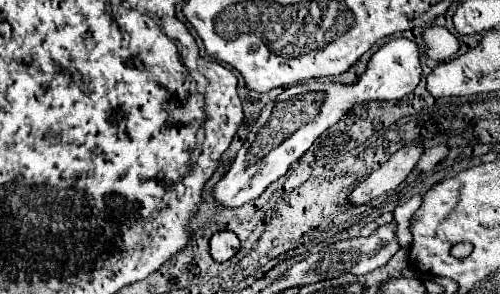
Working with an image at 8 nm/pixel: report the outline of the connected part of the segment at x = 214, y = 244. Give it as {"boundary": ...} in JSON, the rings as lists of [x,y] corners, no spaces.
{"boundary":[[[215,232],[211,236],[211,258],[215,262],[227,262],[239,250],[239,238],[233,232]]]}

